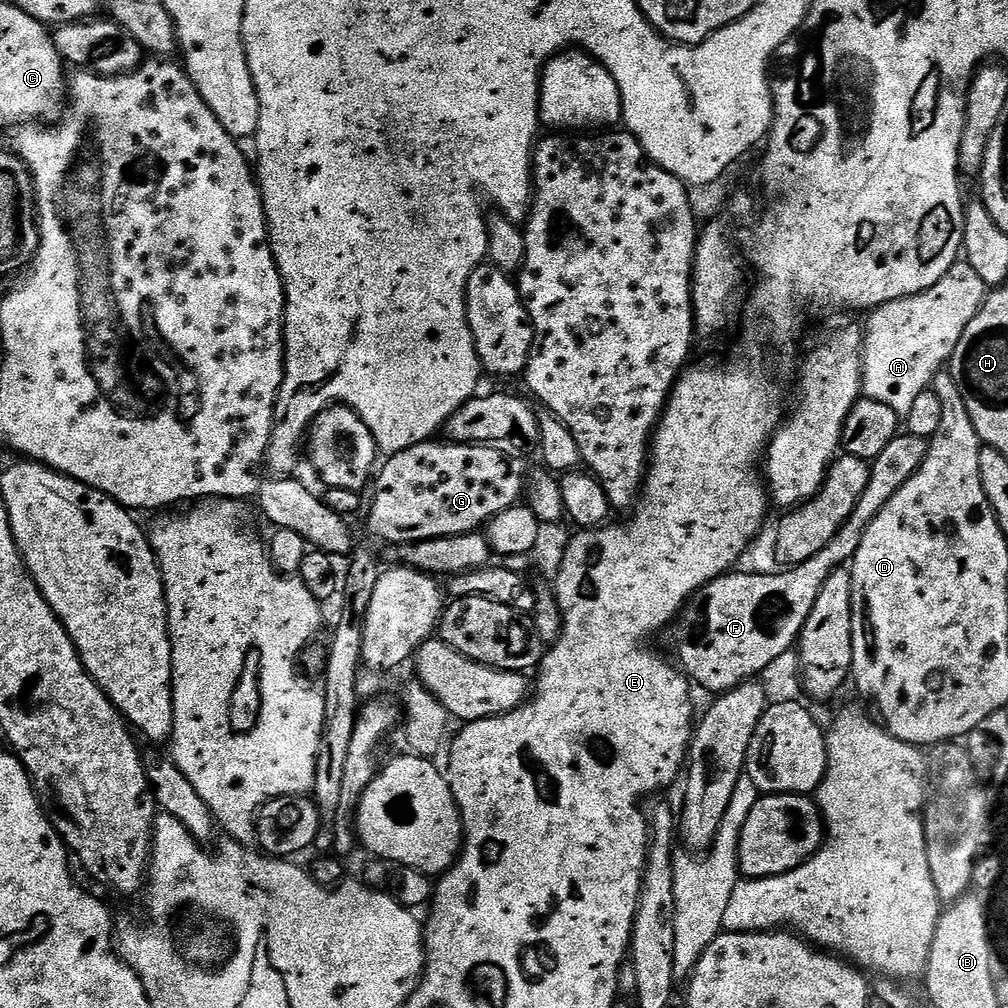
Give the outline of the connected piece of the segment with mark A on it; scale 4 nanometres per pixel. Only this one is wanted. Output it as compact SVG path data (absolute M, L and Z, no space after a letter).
M961 258L956 261L954 266L950 266L950 270L938 282L934 282L934 286L930 286L926 290L922 290L913 296L906 298L898 298L894 302L886 302L880 308L872 309L867 317L868 328L863 329L864 334L864 386L862 389L863 395L874 402L882 402L885 406L890 406L890 410L894 410L901 418L907 417L908 411L912 403L918 399L918 394L929 391L932 386L932 380L940 371L951 361L954 350L958 346L958 338L962 338L962 334L966 330L966 326L970 326L972 319L980 313L980 308L984 305L984 298L990 291L989 285L984 284L982 278L978 276L978 270L974 270L974 266L968 264L967 259Z

